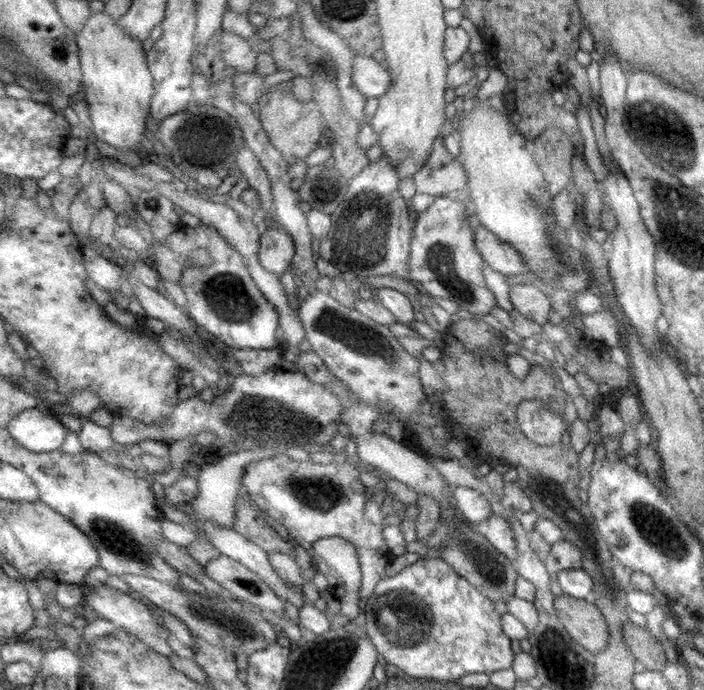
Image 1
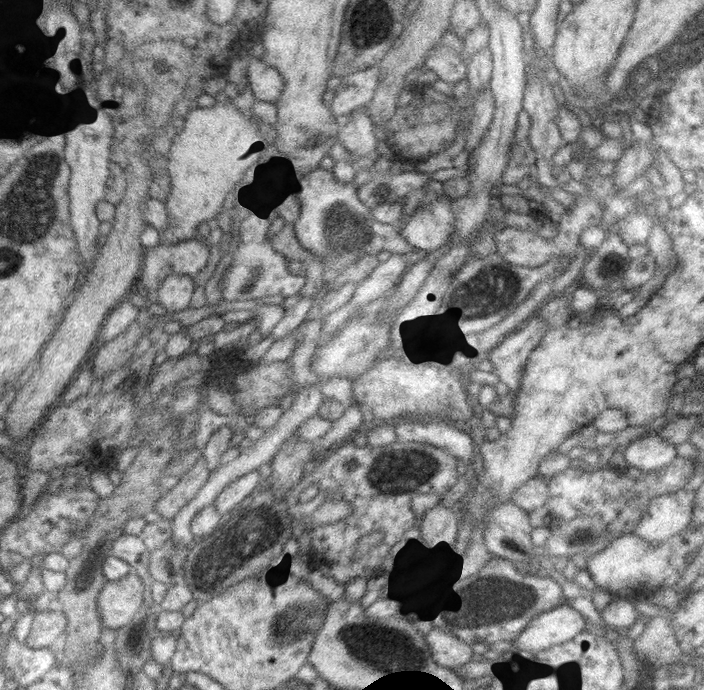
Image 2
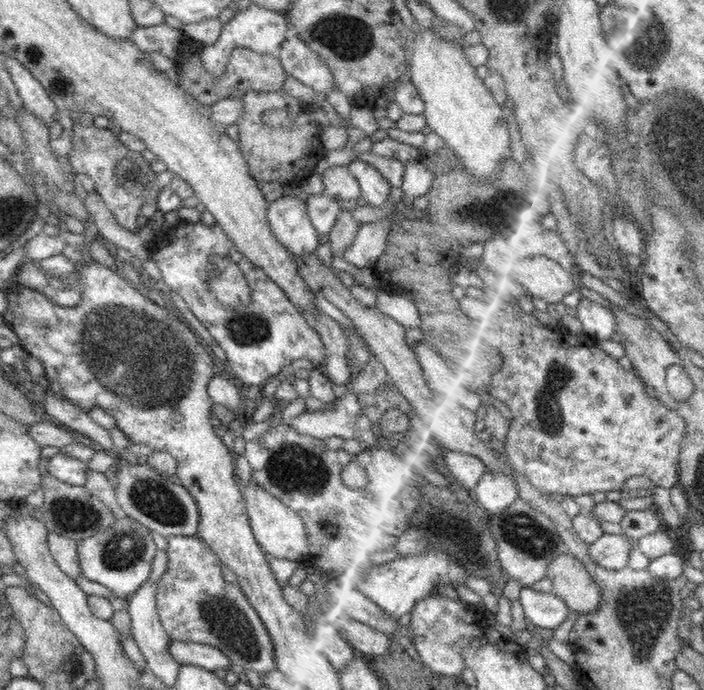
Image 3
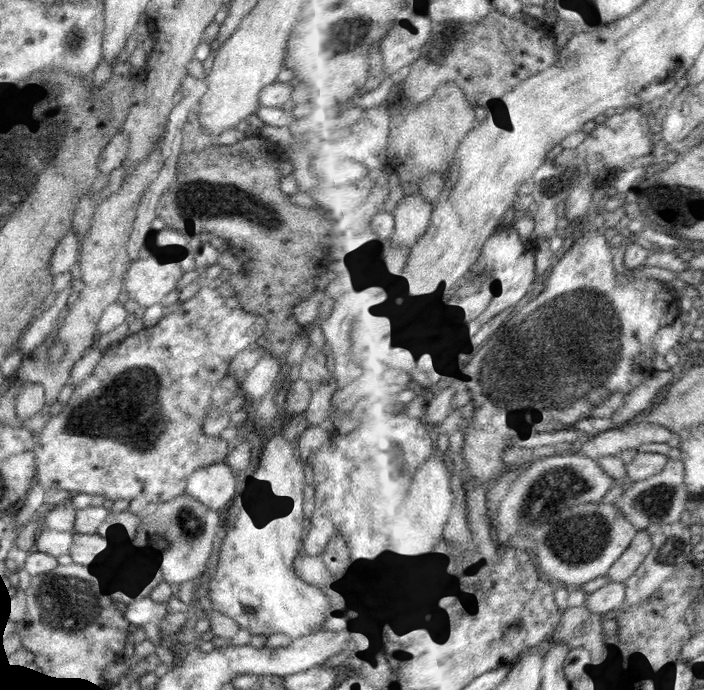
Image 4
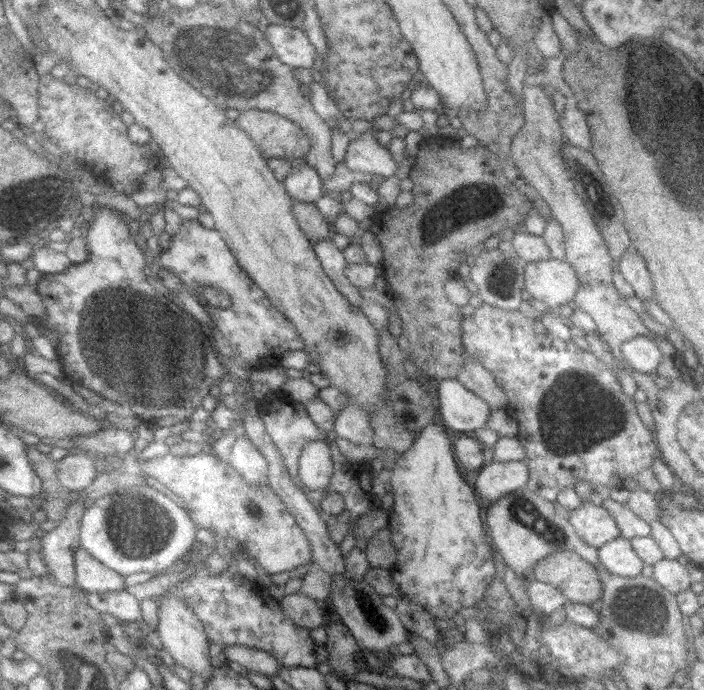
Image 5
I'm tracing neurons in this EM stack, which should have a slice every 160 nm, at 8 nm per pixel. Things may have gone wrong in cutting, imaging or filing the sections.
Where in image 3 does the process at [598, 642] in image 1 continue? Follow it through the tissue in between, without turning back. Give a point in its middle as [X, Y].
[571, 584]

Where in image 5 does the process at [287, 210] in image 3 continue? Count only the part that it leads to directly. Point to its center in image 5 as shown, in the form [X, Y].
[302, 184]

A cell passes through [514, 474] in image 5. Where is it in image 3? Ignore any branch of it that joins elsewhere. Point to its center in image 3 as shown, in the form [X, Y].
[495, 493]

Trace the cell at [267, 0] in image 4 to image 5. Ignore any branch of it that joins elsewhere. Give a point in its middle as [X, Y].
[446, 61]

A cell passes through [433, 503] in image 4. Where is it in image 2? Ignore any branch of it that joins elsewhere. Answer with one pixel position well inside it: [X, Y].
[439, 527]

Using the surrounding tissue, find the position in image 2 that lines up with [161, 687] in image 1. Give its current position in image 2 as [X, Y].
[546, 687]

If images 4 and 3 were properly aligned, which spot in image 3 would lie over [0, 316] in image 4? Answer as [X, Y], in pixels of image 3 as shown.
[698, 308]

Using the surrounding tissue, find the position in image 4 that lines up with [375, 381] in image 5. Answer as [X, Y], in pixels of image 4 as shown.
[324, 369]

